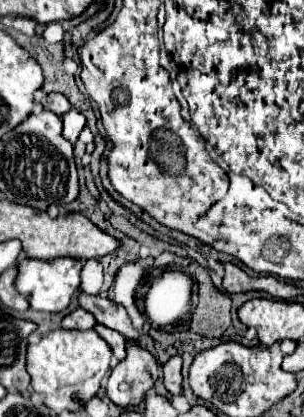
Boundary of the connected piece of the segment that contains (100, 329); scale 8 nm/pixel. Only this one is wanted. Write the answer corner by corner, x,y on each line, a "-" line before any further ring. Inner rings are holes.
96,324
94,330
98,332
98,336
102,336
108,342
108,346
114,352
114,364
118,364
126,356
126,340
122,338
122,334
118,334
116,330
108,330
106,326
100,326
100,324

